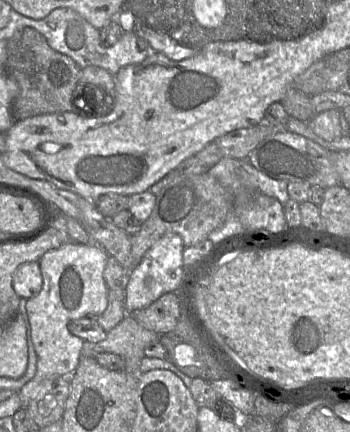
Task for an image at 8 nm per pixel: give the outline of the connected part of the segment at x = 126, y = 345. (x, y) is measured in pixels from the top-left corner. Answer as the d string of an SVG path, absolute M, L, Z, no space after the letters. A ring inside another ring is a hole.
M128 315L112 330L107 333L107 337L98 343L84 341L81 352L82 357L95 357L99 353L113 353L122 358L144 358L144 350L152 342L159 341L159 334L151 331L138 323L131 315Z

